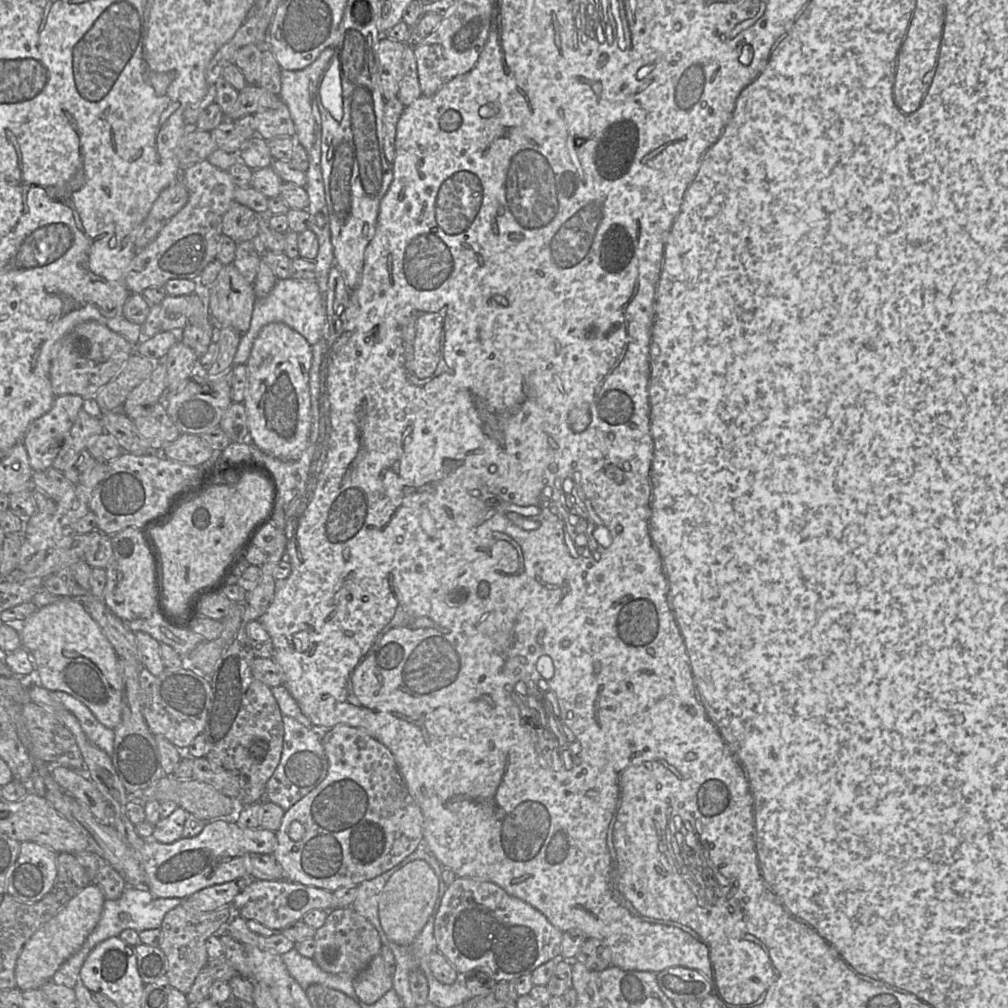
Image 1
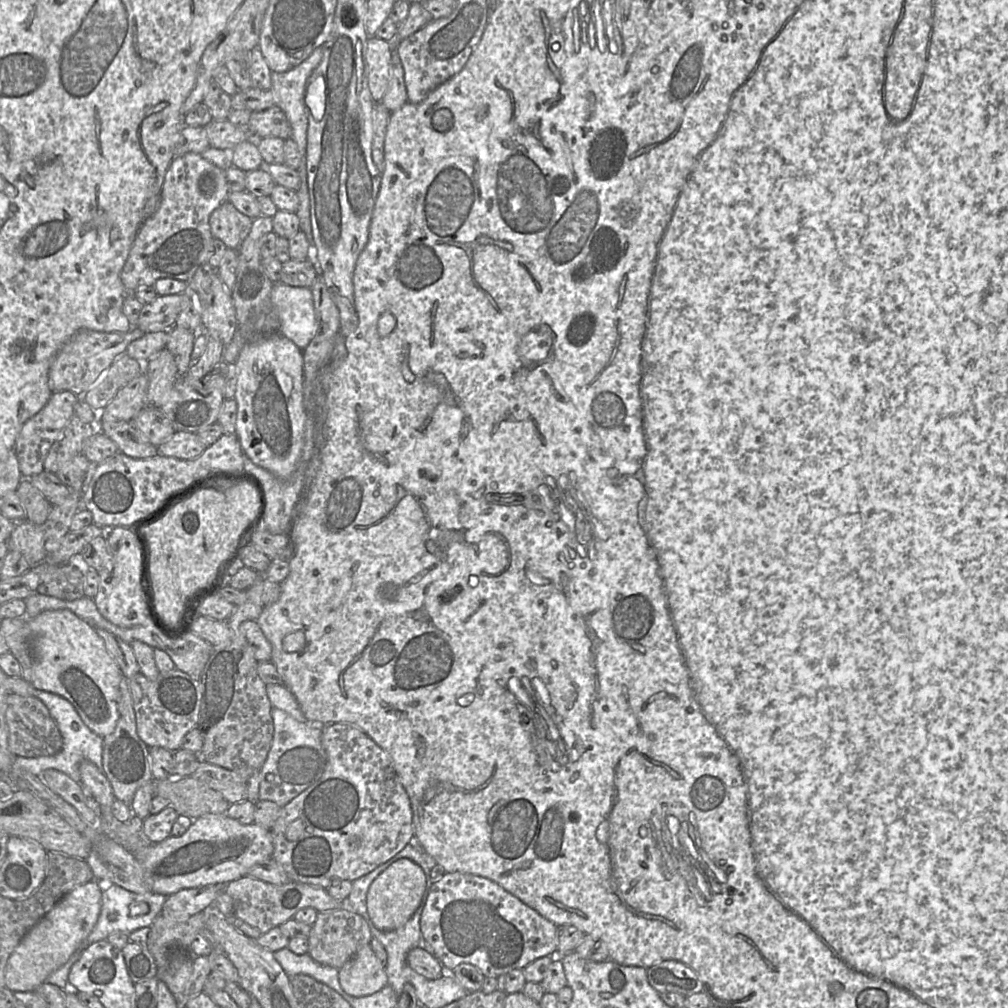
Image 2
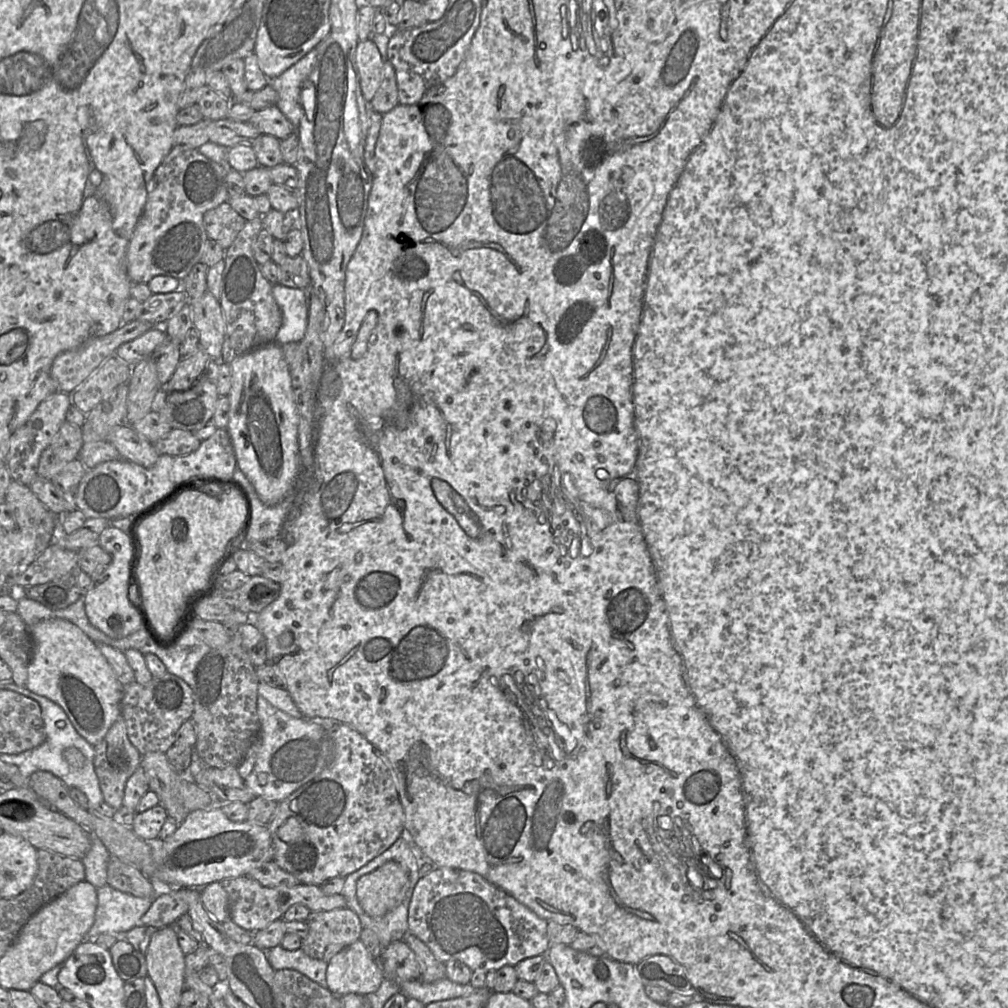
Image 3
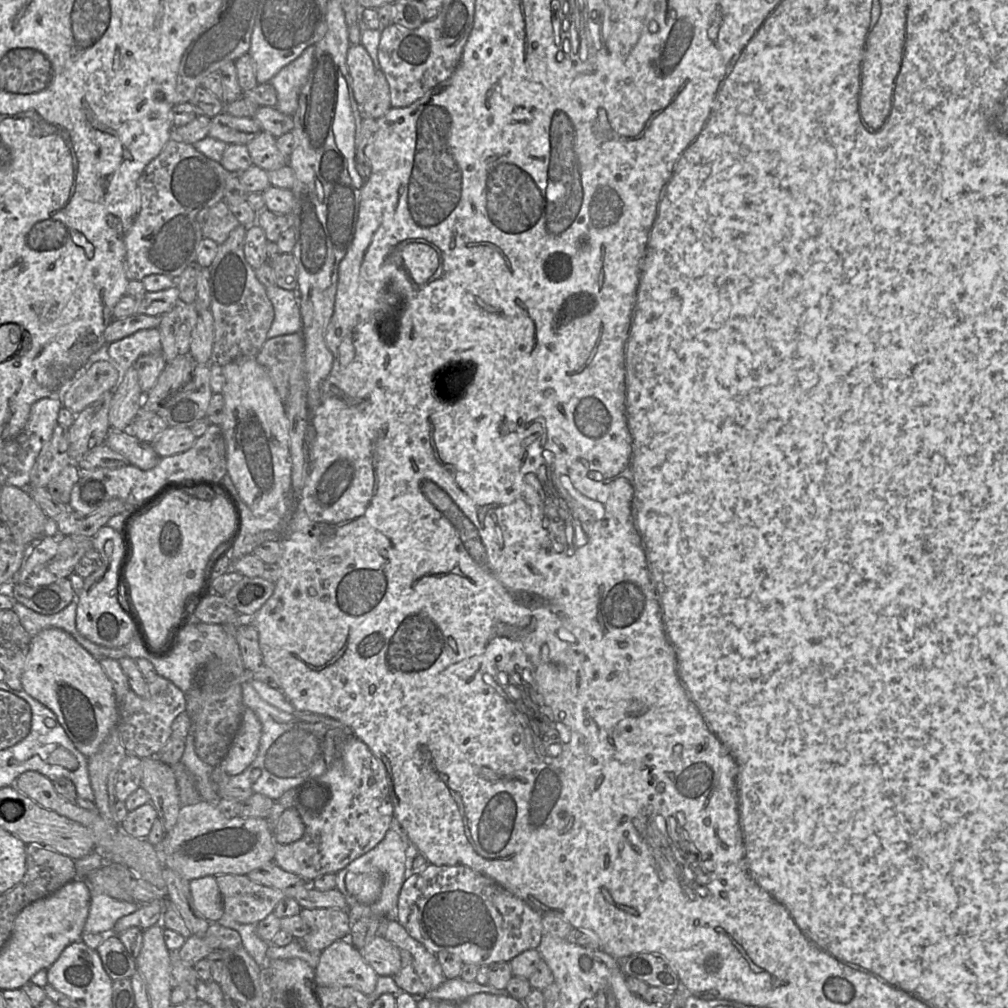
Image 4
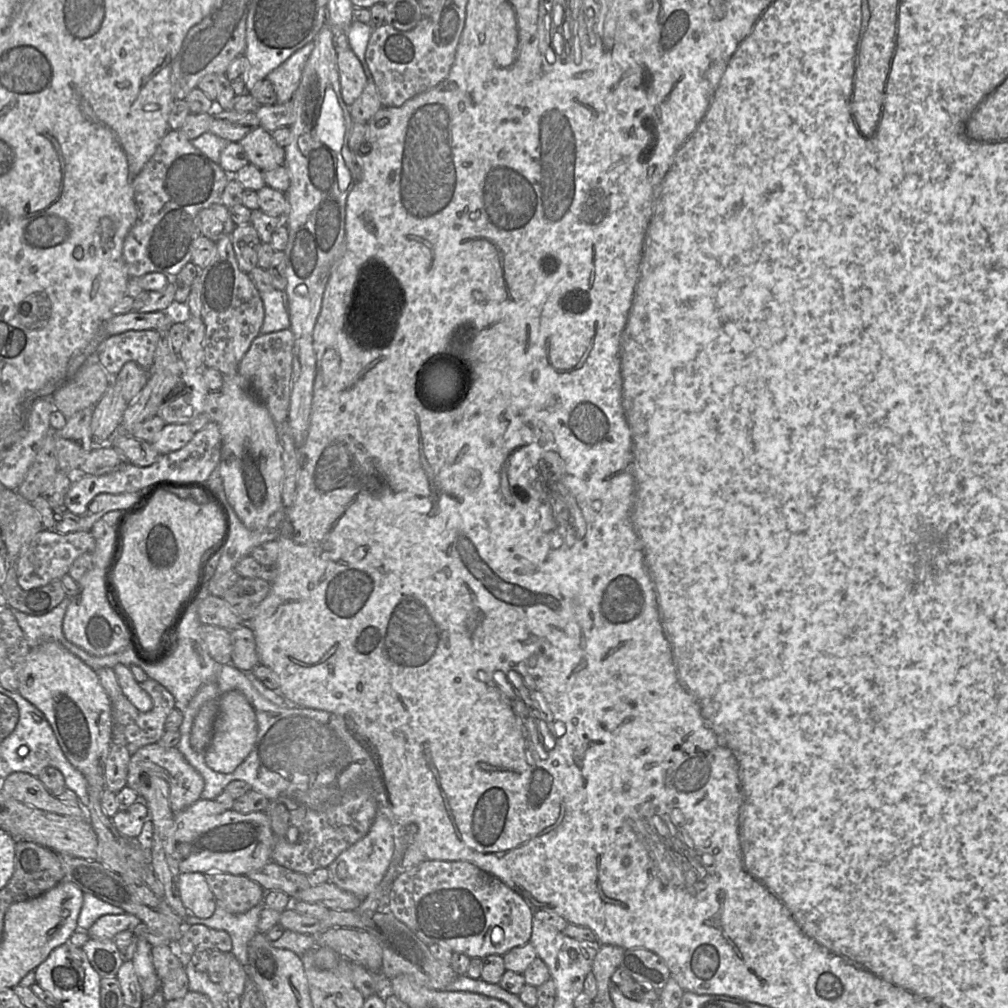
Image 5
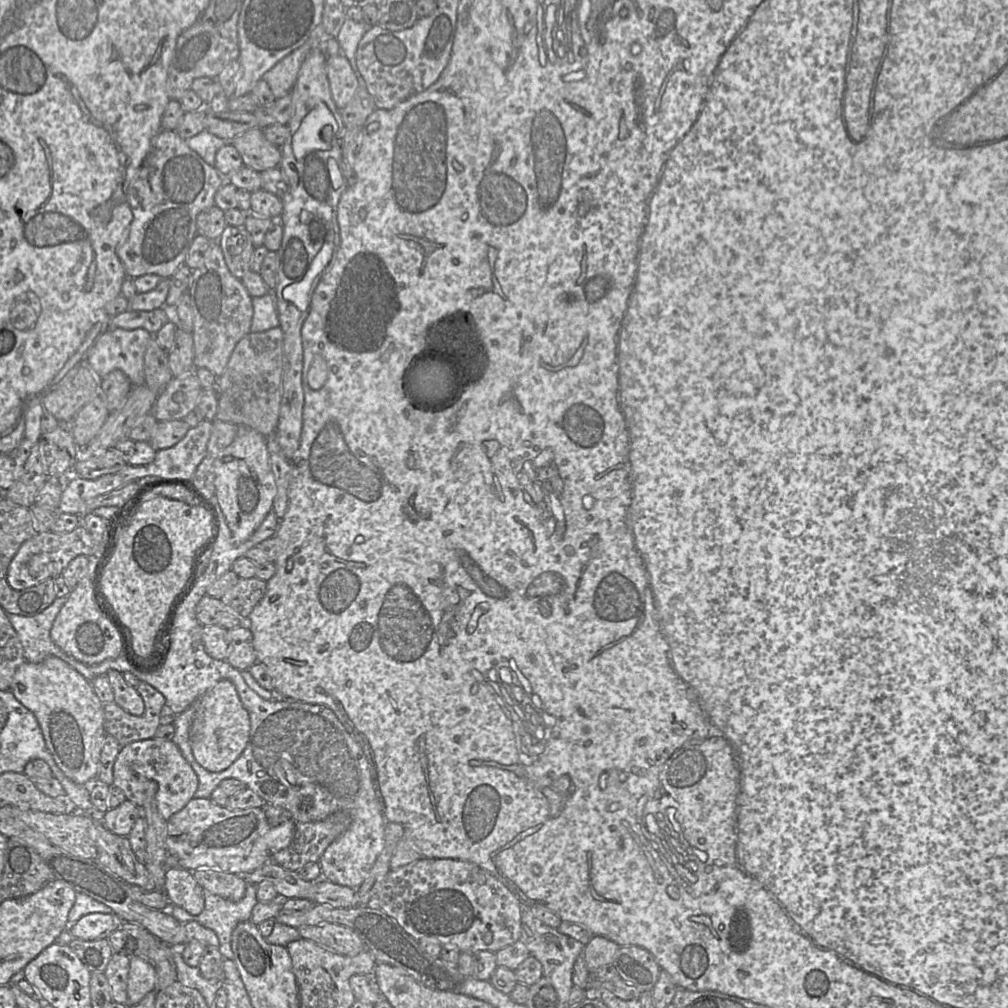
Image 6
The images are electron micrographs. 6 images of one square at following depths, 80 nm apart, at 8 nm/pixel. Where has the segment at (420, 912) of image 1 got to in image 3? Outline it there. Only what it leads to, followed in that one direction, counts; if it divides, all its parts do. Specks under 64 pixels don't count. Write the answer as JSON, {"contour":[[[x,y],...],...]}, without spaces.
{"contour":[[[388,862],[361,876],[356,894],[359,904],[371,917],[382,917],[410,898],[407,872],[398,862]]]}

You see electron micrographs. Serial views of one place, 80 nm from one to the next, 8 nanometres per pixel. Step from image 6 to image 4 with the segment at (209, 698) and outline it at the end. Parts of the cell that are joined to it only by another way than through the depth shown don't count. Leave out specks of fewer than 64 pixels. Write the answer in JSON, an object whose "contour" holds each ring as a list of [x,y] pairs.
{"contour":[[[245,708],[228,753],[218,767],[229,775],[245,771],[257,756],[261,734],[262,725],[255,712]]]}

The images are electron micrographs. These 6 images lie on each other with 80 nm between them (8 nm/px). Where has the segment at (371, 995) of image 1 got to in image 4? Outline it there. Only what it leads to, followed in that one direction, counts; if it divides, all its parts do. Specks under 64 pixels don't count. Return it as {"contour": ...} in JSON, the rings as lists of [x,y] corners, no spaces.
{"contour":[[[349,940],[335,941],[324,949],[314,970],[316,985],[352,987],[367,996],[375,990],[378,979],[378,974]]]}

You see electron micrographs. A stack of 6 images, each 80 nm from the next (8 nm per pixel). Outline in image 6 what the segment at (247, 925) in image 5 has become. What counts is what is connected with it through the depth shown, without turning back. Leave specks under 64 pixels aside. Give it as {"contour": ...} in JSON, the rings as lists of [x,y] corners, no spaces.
{"contour":[[[248,882],[245,895],[239,902],[231,902],[204,891],[204,910],[192,915],[183,908],[169,904],[169,913],[180,923],[195,921],[214,931],[219,939],[219,951],[224,958],[232,959],[231,936],[235,927],[251,920],[252,909],[257,902],[256,885]]]}

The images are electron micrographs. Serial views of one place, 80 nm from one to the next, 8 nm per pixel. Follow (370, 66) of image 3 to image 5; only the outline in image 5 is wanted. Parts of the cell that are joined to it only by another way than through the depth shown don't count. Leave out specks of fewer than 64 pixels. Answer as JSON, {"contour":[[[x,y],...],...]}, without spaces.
{"contour":[[[351,49],[337,53],[341,97],[349,106],[363,92],[367,84],[367,75],[362,62]]]}

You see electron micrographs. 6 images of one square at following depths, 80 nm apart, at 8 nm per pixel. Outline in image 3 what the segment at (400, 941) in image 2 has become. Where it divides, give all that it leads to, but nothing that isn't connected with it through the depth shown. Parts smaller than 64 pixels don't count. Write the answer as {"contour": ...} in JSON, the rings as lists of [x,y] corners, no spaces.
{"contour":[[[408,897],[397,907],[382,917],[369,916],[359,905],[355,903],[354,911],[364,928],[369,928],[378,936],[383,948],[393,941],[400,941],[408,932]]]}

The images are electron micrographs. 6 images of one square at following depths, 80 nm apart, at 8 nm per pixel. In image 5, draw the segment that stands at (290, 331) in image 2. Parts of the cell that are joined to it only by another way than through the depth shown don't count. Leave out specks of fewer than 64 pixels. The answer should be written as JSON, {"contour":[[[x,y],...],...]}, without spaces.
{"contour":[[[272,289],[260,292],[264,307],[264,320],[260,333],[268,334],[283,329],[290,329],[287,297],[284,291]]]}

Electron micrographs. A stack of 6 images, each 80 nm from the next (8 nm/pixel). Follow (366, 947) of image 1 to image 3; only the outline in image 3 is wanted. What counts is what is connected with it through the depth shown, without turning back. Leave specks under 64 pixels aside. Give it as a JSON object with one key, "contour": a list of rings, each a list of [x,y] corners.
{"contour":[[[348,907],[331,911],[311,911],[306,923],[309,932],[302,938],[301,949],[311,958],[329,960],[360,939],[363,926]]]}

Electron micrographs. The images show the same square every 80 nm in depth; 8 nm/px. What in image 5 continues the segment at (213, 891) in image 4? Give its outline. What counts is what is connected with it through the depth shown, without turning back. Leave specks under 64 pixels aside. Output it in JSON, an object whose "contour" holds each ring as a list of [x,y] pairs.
{"contour":[[[181,873],[179,890],[181,900],[189,913],[203,919],[213,915],[217,903],[204,873]]]}

